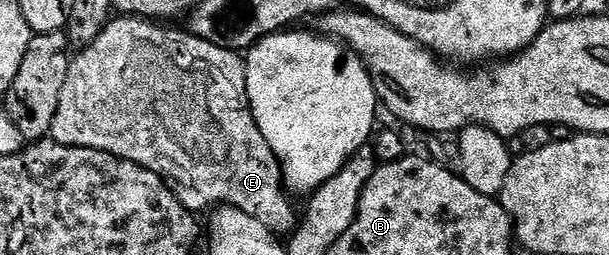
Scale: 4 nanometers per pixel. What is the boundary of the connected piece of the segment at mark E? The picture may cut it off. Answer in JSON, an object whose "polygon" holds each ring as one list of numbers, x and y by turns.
{"polygon":[[133,16,111,17,104,32,100,32,94,43,79,49,73,55,68,68,68,80,64,80,64,88,60,92,60,105,56,107,56,120,52,120,49,137,62,145,98,149,100,152,110,153,125,161,134,161,136,165,150,169,169,189,173,190,180,204,184,204,184,208,203,212,202,210,209,211,220,206,235,206,240,212,252,216,252,220,260,220,260,224,264,224,264,228,268,228,273,234,289,235,296,225,296,210,294,214,294,206,290,203,291,195,282,181,278,160,272,148,268,148,268,140,264,140,264,132,260,132,260,128,254,123,254,113,250,111,250,102,246,98,246,64,243,55,220,48,208,40,200,40,185,29,165,30,162,26,165,25]]}

